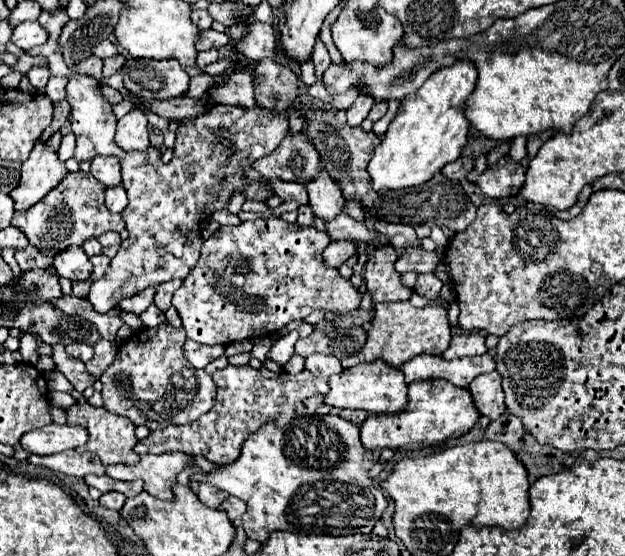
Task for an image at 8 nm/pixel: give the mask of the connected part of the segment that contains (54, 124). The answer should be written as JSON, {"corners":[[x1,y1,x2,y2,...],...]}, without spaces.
{"corners":[[63,100,59,104,55,104,55,112,53,112,53,118,51,124,45,129,45,132,41,134,41,140,45,140,47,136,52,136,57,131,61,130,61,126,67,122,67,116,69,116,69,104]]}

